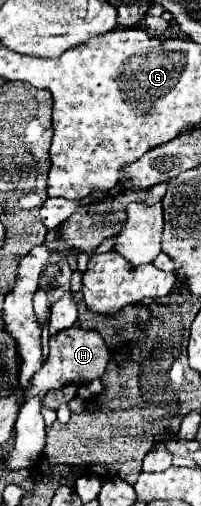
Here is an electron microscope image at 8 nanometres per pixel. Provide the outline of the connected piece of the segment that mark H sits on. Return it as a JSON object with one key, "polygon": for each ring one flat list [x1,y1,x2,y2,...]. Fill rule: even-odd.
{"polygon":[[68,327,64,333,50,335,50,355,44,363,44,367,32,377,32,389,30,393,24,393,24,399,30,395,46,395,50,389,60,389,64,385,88,385,92,379,102,377,108,359,110,359,110,349,104,343,102,335,96,331,84,331,80,327]]}

